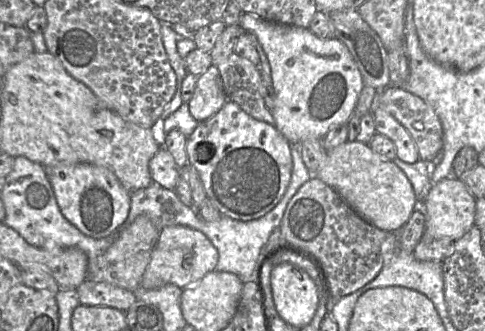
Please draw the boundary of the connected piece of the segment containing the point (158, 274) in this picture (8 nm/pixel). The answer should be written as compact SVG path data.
M180 225L167 226L159 232L141 280L141 287L156 289L173 284L184 289L199 282L207 273L215 270L217 262L217 249L201 231Z

